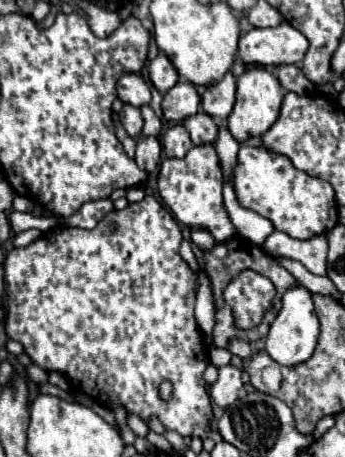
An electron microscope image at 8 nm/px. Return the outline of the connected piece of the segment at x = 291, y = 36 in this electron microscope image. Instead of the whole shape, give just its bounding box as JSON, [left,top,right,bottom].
[239,21,309,65]

